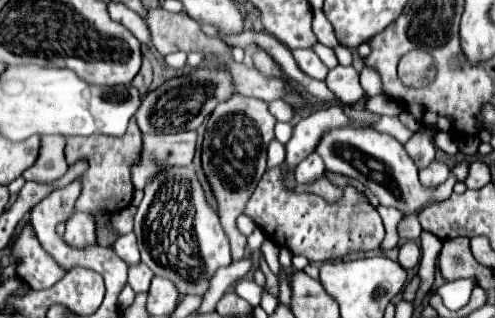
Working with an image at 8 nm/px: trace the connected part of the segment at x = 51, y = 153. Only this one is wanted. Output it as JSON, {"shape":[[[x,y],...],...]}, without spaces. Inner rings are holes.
{"shape":[[[46,135],[42,137],[42,149],[36,163],[24,171],[26,181],[48,183],[66,173],[68,165],[64,159],[64,137],[62,135]]]}

